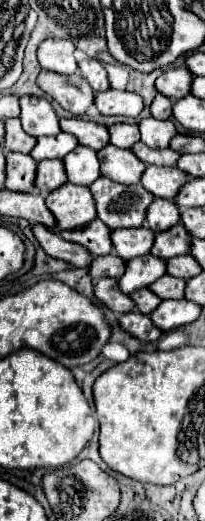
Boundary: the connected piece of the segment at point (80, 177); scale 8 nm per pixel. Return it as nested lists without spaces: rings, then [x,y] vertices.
[[[77,146],[73,152],[69,152],[69,156],[63,158],[63,164],[65,164],[65,172],[69,176],[69,182],[73,182],[73,184],[89,186],[89,184],[93,184],[93,180],[97,180],[101,176],[97,152],[91,148],[85,148],[85,146]]]

